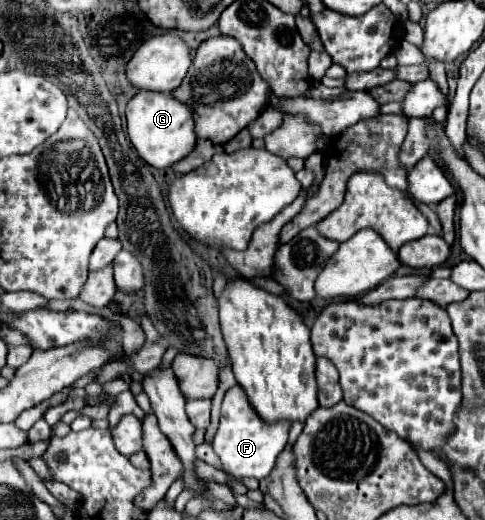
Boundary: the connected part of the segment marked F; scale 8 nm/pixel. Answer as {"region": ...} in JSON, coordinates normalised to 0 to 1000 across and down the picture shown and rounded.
{"region":[[[482,740],[462,760],[458,802],[454,802],[454,817],[437,848],[437,860],[454,879],[466,910],[487,917],[544,921],[565,902],[573,871],[594,852],[594,829],[598,829],[598,810],[569,810],[561,817],[540,810],[540,802],[511,775],[503,748],[495,740]]]}

